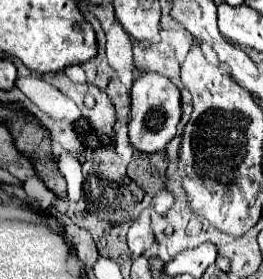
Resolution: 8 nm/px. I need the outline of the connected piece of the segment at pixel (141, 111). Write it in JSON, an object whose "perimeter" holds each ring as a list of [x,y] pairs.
{"perimeter":[[[143,73],[133,81],[131,87],[131,121],[129,121],[129,139],[131,145],[143,153],[155,153],[167,147],[177,131],[181,119],[179,89],[159,73]]]}

